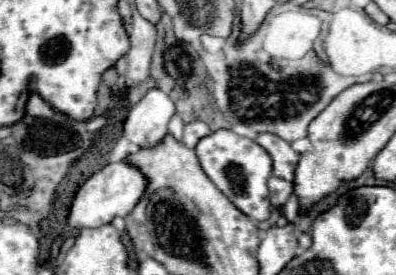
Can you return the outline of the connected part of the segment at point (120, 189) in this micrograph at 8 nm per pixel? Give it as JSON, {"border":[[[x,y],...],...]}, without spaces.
{"border":[[[125,161],[105,165],[101,171],[93,173],[75,193],[73,203],[69,207],[69,215],[67,215],[67,225],[71,229],[101,227],[111,223],[115,217],[125,217],[127,213],[131,213],[131,209],[137,205],[139,197],[143,195],[143,185],[145,181],[139,169],[127,165]]]}

